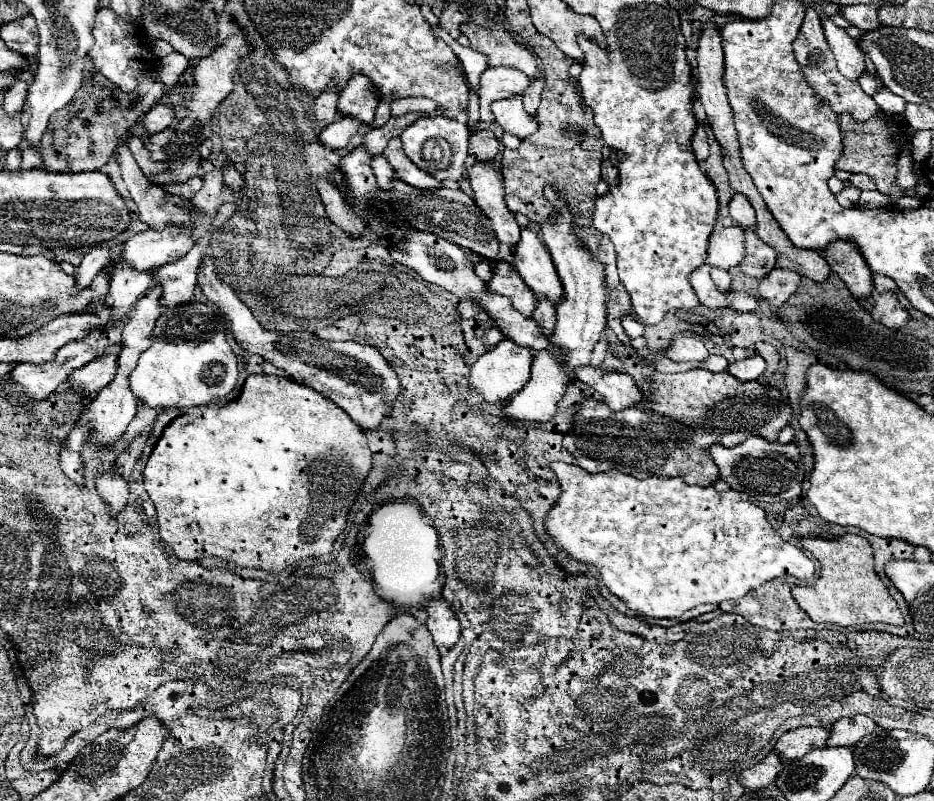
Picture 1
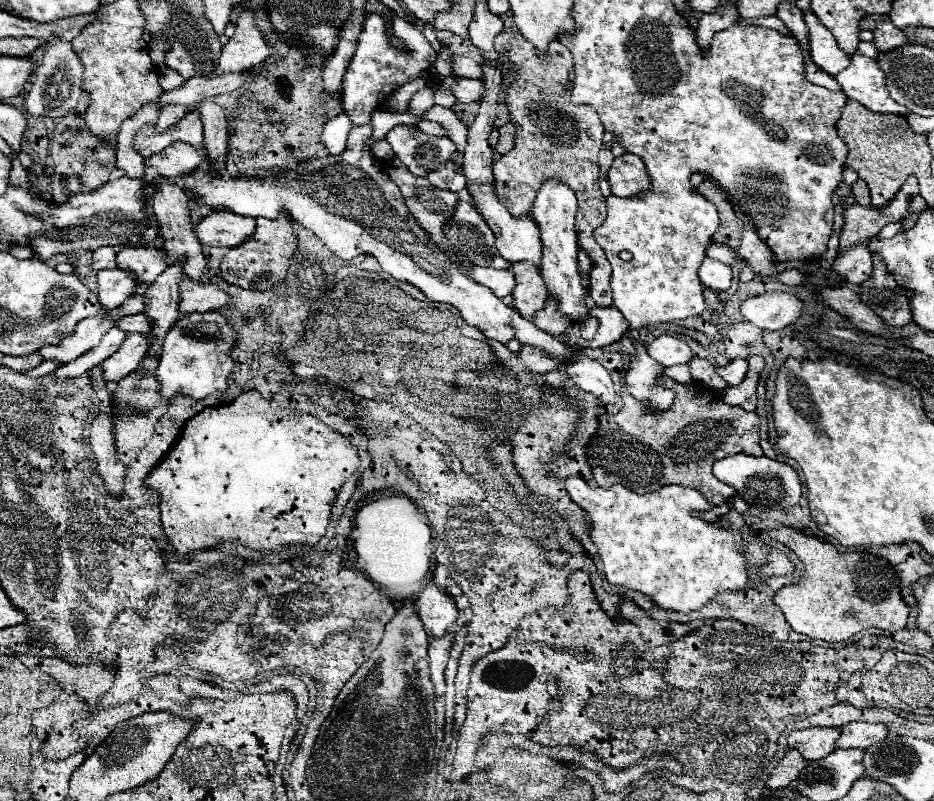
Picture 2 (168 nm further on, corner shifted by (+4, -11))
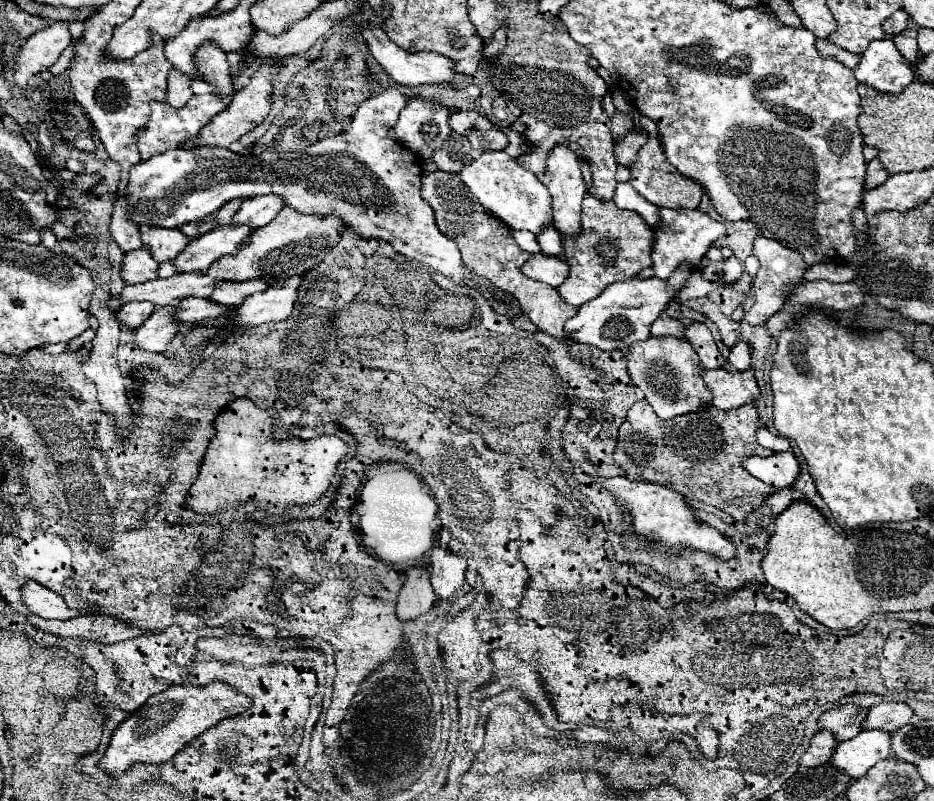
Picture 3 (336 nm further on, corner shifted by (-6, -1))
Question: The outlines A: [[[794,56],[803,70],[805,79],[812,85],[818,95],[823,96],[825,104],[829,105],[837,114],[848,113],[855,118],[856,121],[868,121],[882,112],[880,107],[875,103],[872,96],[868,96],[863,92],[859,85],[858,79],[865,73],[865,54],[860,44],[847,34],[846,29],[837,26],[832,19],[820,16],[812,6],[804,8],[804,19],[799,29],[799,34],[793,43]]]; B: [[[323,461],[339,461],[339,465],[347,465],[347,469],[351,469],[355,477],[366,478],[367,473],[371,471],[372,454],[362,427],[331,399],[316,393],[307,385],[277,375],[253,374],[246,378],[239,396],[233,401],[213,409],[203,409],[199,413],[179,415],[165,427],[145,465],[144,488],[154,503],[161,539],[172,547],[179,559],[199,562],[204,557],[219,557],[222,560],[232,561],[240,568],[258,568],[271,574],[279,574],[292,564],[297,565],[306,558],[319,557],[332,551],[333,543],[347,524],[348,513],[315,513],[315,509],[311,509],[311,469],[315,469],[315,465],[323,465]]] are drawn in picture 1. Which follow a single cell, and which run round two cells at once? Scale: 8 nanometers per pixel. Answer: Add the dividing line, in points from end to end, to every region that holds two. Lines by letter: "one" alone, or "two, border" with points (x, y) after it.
A: two, border (821, 16), (819, 19), (823, 36), (834, 57), (836, 68), (848, 78), (857, 81)
B: one

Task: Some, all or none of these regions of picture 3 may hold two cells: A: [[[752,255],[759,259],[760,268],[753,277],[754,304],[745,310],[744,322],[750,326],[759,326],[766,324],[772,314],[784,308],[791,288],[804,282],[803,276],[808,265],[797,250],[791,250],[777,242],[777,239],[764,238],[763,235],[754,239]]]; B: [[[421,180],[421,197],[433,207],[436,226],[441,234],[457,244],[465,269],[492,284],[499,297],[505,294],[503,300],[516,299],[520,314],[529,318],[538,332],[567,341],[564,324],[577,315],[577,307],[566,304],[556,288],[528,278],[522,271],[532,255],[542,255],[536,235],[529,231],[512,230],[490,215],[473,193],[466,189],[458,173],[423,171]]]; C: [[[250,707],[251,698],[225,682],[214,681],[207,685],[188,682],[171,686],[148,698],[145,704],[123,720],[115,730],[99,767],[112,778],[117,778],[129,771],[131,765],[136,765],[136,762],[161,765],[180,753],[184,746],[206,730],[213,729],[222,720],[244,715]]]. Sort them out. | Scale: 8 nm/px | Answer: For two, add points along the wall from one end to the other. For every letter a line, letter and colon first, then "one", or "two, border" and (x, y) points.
A: one
B: two, border (509, 228), (508, 232), (513, 240), (531, 255)
C: one

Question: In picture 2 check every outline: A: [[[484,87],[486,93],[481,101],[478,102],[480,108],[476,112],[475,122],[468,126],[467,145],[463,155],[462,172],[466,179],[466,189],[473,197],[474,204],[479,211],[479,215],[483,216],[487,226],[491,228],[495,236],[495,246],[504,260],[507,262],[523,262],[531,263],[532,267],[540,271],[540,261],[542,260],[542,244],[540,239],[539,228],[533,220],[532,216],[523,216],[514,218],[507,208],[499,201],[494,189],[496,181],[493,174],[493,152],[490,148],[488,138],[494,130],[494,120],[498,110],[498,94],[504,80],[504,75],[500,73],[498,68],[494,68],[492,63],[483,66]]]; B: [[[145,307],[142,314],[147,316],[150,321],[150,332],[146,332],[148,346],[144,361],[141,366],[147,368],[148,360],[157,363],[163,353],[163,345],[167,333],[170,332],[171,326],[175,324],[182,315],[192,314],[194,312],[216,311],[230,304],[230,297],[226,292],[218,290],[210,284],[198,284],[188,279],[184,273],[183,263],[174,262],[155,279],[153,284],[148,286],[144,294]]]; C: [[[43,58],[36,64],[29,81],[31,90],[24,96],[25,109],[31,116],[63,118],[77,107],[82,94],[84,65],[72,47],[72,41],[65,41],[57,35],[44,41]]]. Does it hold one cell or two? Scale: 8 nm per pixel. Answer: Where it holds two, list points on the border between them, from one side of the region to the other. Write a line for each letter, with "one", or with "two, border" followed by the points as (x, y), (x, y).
A: two, border (466, 185), (470, 183), (489, 184), (493, 187)
B: two, border (185, 277), (178, 284), (177, 307), (181, 315)
C: one

